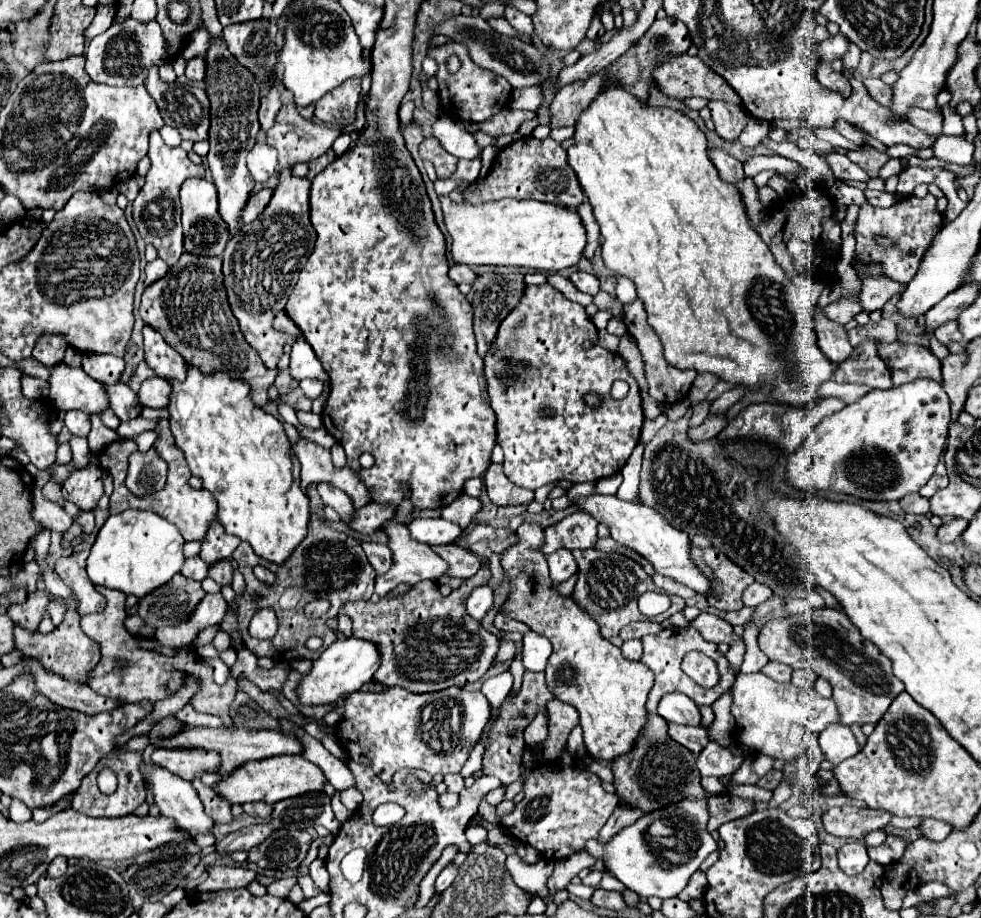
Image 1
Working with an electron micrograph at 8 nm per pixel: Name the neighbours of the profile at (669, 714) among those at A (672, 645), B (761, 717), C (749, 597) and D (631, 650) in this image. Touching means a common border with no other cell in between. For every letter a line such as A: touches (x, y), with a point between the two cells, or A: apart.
A: touches (678, 692)
B: apart
C: apart
D: apart

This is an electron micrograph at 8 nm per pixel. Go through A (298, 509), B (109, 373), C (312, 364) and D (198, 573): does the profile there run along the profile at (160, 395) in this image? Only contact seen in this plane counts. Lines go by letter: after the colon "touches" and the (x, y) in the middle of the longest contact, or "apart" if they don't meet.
A: touches (169, 394)
B: apart
C: apart
D: apart

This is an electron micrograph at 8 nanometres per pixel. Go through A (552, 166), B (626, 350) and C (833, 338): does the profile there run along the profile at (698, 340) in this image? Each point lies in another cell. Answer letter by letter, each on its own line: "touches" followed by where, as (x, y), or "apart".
A: touches (575, 175)
B: apart
C: touches (819, 346)

